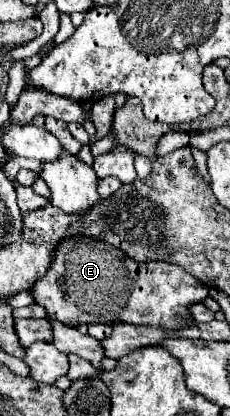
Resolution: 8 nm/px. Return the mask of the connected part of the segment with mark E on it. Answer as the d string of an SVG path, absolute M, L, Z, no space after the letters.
M70 236L58 242L50 270L32 284L30 292L34 302L38 302L50 318L66 326L126 322L182 328L184 322L192 322L188 306L192 302L202 302L208 296L208 286L180 266L168 262L140 264L102 240Z

